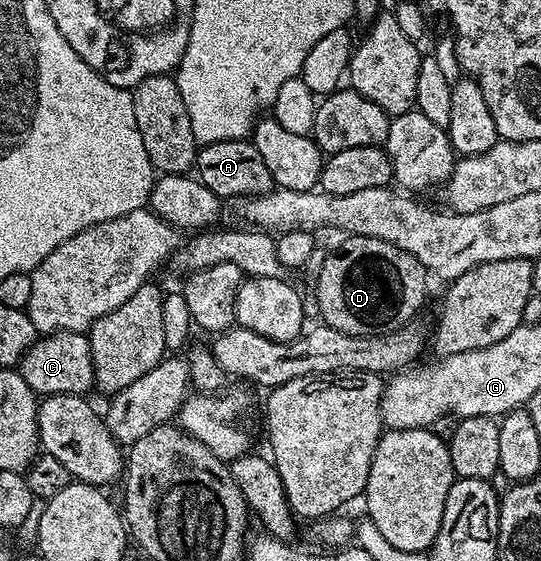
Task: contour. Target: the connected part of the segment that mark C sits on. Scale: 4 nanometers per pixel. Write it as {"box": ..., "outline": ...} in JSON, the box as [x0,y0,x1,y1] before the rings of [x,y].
{"box":[19,330,96,395],"outline":[[[56,330],[53,334],[38,337],[19,361],[19,375],[35,390],[36,395],[78,394],[90,395],[96,385],[95,365],[91,355],[91,340],[86,333],[78,330]]]}

